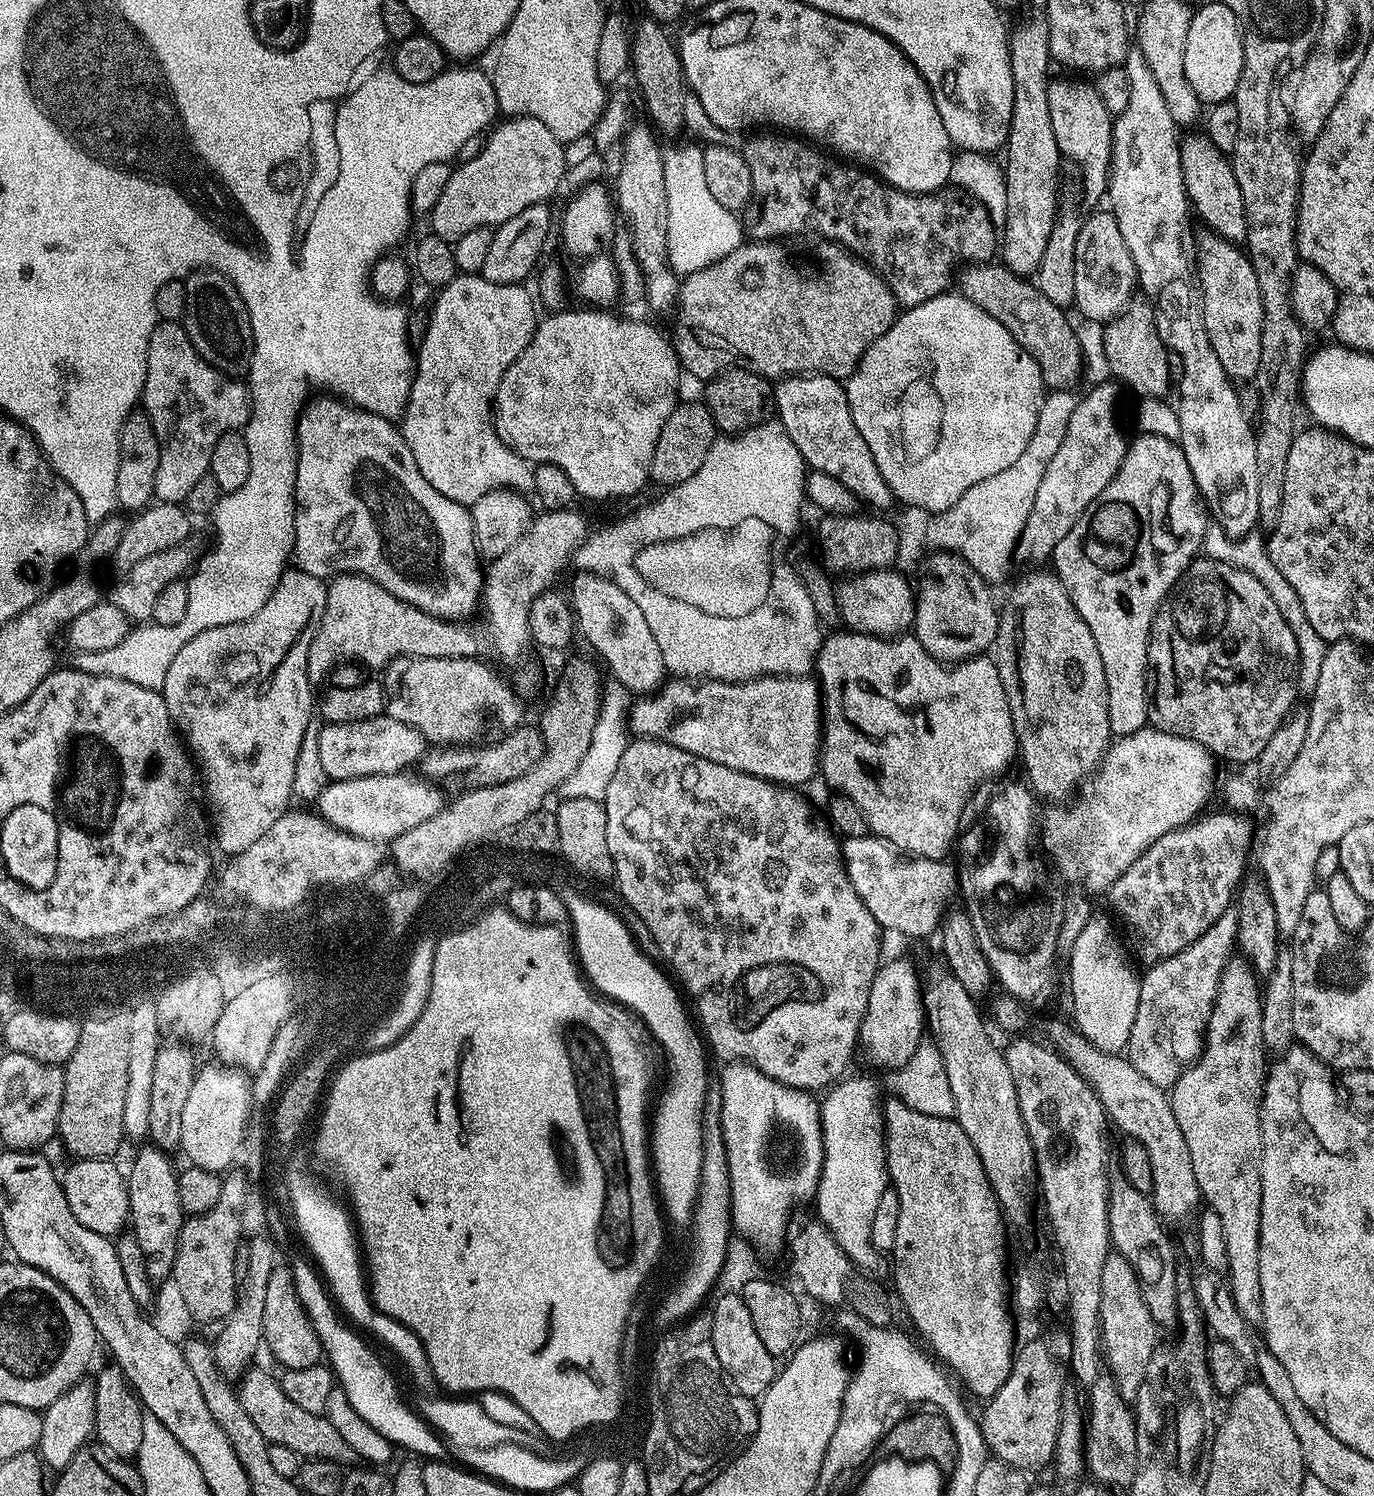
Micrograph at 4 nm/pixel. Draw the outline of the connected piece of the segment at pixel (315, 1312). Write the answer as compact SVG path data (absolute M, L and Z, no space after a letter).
M296 1264L291 1270L298 1298L318 1334L323 1355L338 1381L338 1387L346 1394L346 1398L350 1398L350 1406L354 1406L354 1410L358 1410L358 1414L362 1414L362 1418L366 1418L366 1422L370 1422L370 1426L374 1426L374 1430L378 1430L378 1434L382 1434L397 1449L405 1448L408 1451L405 1453L415 1454L432 1462L443 1461L447 1457L444 1455L447 1454L449 1445L427 1421L411 1407L408 1409L404 1405L387 1366L372 1353L371 1346L364 1341L367 1339L354 1330L341 1328L338 1315L332 1314L331 1305L324 1299L316 1277L312 1276L312 1272L304 1264Z

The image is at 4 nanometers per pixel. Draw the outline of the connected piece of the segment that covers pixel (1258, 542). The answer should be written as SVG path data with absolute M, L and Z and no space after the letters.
M1210 526L1204 535L1202 552L1209 560L1226 562L1230 566L1254 574L1254 578L1258 578L1258 582L1262 582L1262 586L1266 586L1266 594L1270 594L1270 598L1274 598L1278 610L1282 610L1282 618L1286 618L1290 630L1294 630L1294 638L1298 642L1300 651L1300 668L1296 671L1296 686L1301 693L1308 694L1318 686L1318 670L1322 670L1322 658L1326 658L1328 644L1322 638L1322 634L1318 634L1318 630L1314 630L1314 626L1310 626L1310 622L1306 618L1306 610L1302 610L1302 602L1298 602L1298 594L1294 594L1294 586L1290 586L1290 582L1286 582L1286 578L1282 578L1278 566L1274 566L1274 562L1270 558L1265 537L1263 535L1260 537L1259 534L1261 535L1259 531L1253 530L1246 536L1233 538L1223 528Z

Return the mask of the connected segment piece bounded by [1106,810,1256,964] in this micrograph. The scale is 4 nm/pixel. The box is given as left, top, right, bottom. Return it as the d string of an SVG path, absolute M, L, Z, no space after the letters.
M1223 811L1201 815L1156 839L1108 889L1106 899L1125 925L1129 947L1133 955L1137 955L1145 964L1156 963L1180 952L1204 934L1222 913L1229 911L1230 900L1232 898L1233 901L1243 877L1244 856L1254 842L1256 826L1245 813Z

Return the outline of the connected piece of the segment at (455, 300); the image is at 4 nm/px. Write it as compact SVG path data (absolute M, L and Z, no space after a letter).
M457 274L435 293L428 329L414 356L412 389L402 417L406 446L410 446L410 454L414 454L418 470L422 470L422 478L426 478L438 494L446 494L446 498L465 506L471 506L482 498L482 494L490 494L499 488L528 494L534 486L533 465L502 442L494 423L498 382L502 374L510 370L514 358L526 350L538 323L532 296L526 289L524 284L495 284L482 274Z

